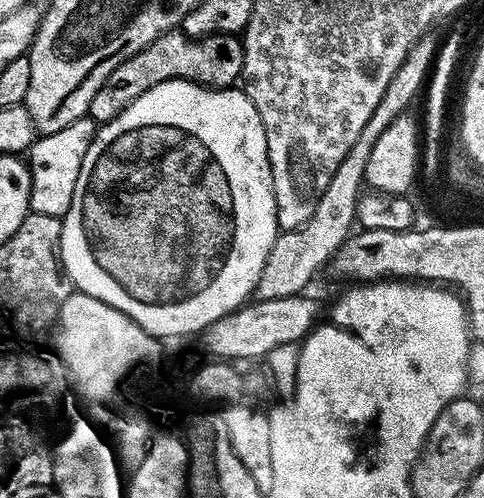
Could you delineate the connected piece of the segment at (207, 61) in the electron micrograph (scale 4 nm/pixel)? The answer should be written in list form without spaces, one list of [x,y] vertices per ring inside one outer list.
[[[180,31],[166,32],[111,71],[102,87],[98,87],[98,95],[90,99],[87,116],[96,123],[114,119],[126,111],[126,107],[130,107],[138,95],[146,95],[150,87],[158,87],[158,83],[167,81],[194,81],[210,89],[227,89],[240,81],[243,66],[244,46],[235,36],[217,35],[193,39],[185,37]]]

